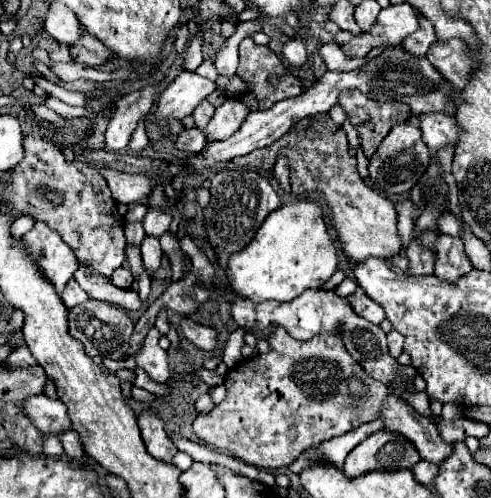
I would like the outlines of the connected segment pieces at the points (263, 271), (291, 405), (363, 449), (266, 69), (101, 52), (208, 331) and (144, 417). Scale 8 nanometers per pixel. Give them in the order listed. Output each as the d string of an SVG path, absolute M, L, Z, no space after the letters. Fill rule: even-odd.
M304 198L278 208L260 226L260 232L244 248L228 260L226 276L230 290L254 302L278 300L288 302L300 296L306 288L320 288L338 270L338 250L324 224L322 206L316 200Z
M274 328L272 334L268 336L268 342L272 346L272 352L242 360L242 364L238 362L232 370L228 370L224 382L226 398L222 400L222 404L218 404L208 414L196 416L192 430L200 442L216 450L228 452L246 464L276 470L290 466L308 446L316 446L334 436L342 436L358 428L360 424L376 420L380 416L380 408L388 398L388 386L368 376L364 368L346 352L338 336L320 334L308 342L298 342L292 336L288 336L282 328ZM352 374L356 374L362 382L368 384L370 388L368 398L356 402L348 396L346 380Z
M380 430L362 440L344 462L344 476L356 478L376 470L406 470L420 462L418 450L408 438Z
M248 37L240 42L238 51L239 64L236 74L248 82L262 110L268 110L276 102L300 94L300 80L286 70L282 60L274 52L270 52L268 46L258 46ZM272 74L280 74L280 82L276 86L268 84L268 78Z
M82 32L80 42L74 44L70 50L72 50L74 60L76 62L82 62L84 66L104 64L104 62L110 62L114 58L114 54L108 52L108 48L104 48L100 44L100 40L96 40L94 36L88 36L86 32Z
M190 318L182 320L180 326L182 326L182 334L190 342L194 342L198 348L202 348L202 350L216 350L216 346L218 346L218 332L214 328L194 324Z
M144 410L138 416L138 426L142 432L142 440L150 452L150 456L156 456L158 460L170 462L174 458L174 454L178 452L178 448L174 446L174 442L170 440L170 436L164 430L164 420L160 414L156 414L154 410Z

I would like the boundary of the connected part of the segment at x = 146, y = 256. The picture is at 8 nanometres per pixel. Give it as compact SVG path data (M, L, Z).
M146 236L142 246L142 260L144 260L144 268L148 268L150 272L158 272L160 270L160 262L162 262L162 248L158 238L154 236Z

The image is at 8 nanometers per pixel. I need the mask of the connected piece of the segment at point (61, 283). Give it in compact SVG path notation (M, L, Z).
M36 222L34 228L24 234L24 240L28 240L28 248L36 252L36 260L40 260L44 276L48 274L48 280L54 280L56 290L64 290L66 282L78 270L78 260L72 248L44 222Z

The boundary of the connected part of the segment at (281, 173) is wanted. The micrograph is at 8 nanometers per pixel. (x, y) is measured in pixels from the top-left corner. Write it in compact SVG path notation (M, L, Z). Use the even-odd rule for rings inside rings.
M278 156L276 166L274 166L274 176L280 180L282 188L286 192L290 192L290 184L288 184L288 160L286 160L286 156Z

